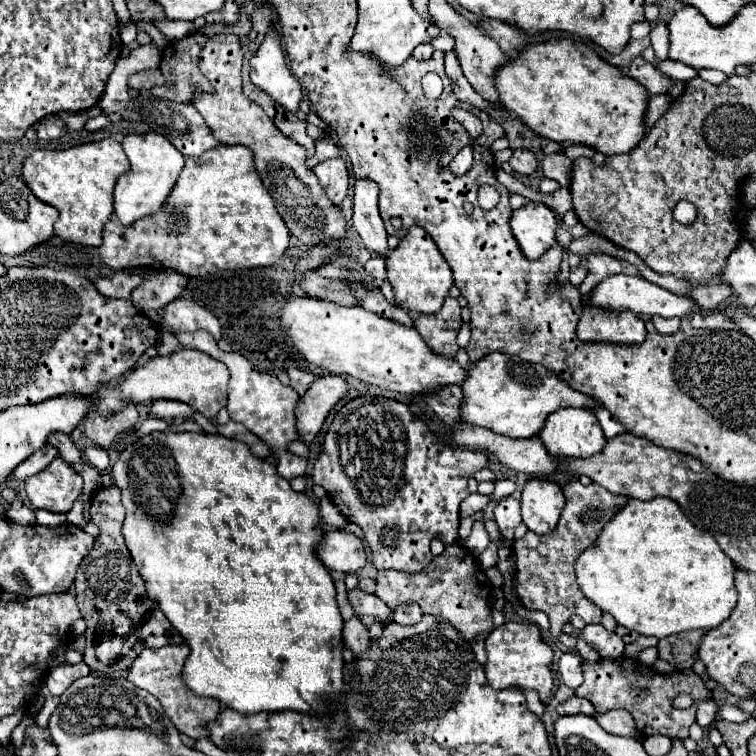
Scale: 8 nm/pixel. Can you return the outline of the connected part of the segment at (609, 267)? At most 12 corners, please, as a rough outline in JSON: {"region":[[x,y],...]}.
{"region":[[607,254],[587,256],[585,282],[583,296],[613,274],[639,276],[637,266]]}

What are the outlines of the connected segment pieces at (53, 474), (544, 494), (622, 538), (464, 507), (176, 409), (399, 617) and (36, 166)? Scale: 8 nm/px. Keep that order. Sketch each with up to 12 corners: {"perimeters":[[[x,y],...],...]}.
{"perimeters":[[[65,460],[25,480],[33,508],[67,514],[83,480]],[[533,478],[521,492],[523,524],[535,534],[555,528],[565,496]],[[669,498],[629,504],[579,556],[617,624],[717,628],[735,566]],[[469,494],[461,504],[461,520],[487,508],[491,498]],[[157,400],[157,418],[191,418],[193,408],[177,400]],[[413,602],[395,608],[395,622],[415,624],[423,612]],[[105,138],[35,150],[21,178],[55,236],[101,246],[129,160]]]}

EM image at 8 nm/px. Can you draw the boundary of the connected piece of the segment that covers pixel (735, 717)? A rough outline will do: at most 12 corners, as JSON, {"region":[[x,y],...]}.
{"region":[[737,706],[719,708],[717,716],[723,720],[745,722],[751,714]]}

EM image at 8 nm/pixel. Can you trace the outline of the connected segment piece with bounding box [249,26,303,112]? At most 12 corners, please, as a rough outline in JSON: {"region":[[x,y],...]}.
{"region":[[269,26],[249,60],[251,82],[297,112],[303,90]]}

